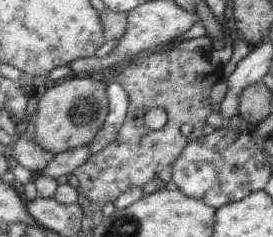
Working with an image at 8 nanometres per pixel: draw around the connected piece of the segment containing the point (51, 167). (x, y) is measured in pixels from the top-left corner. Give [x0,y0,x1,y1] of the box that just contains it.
[32,142,91,179]

